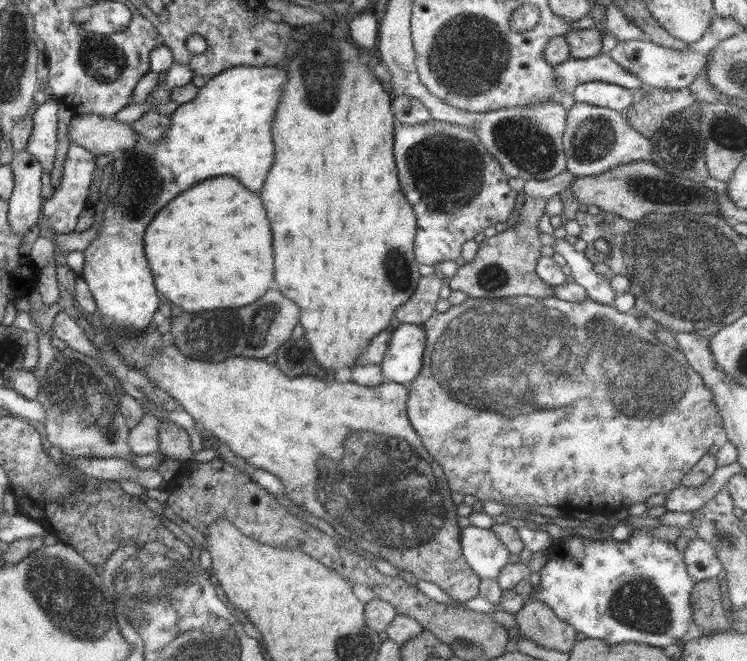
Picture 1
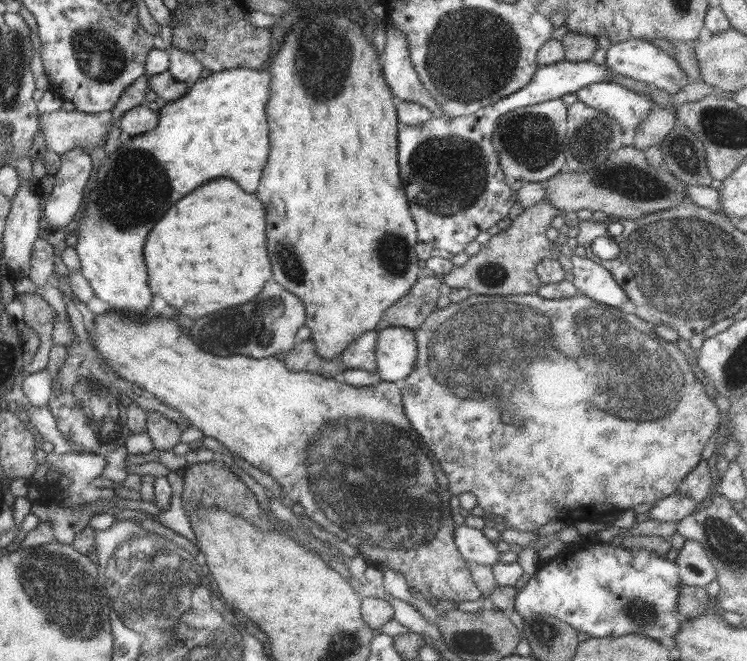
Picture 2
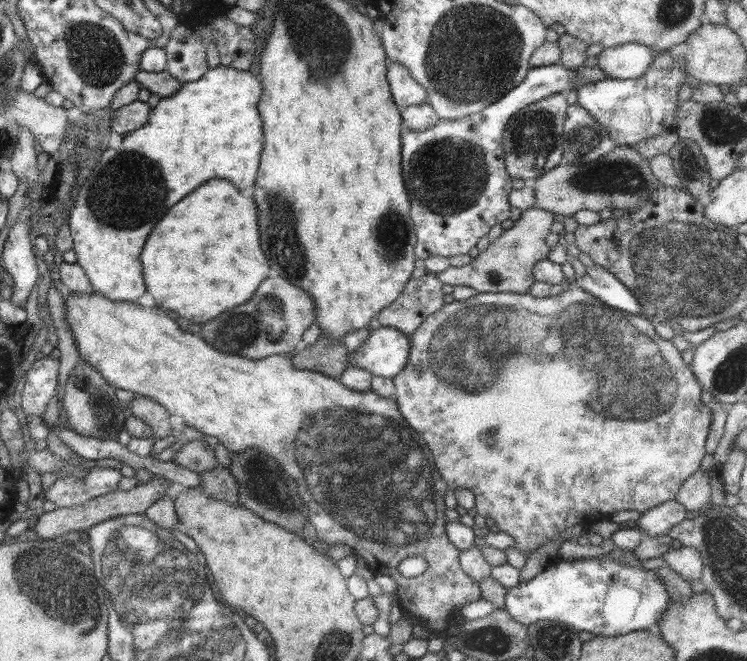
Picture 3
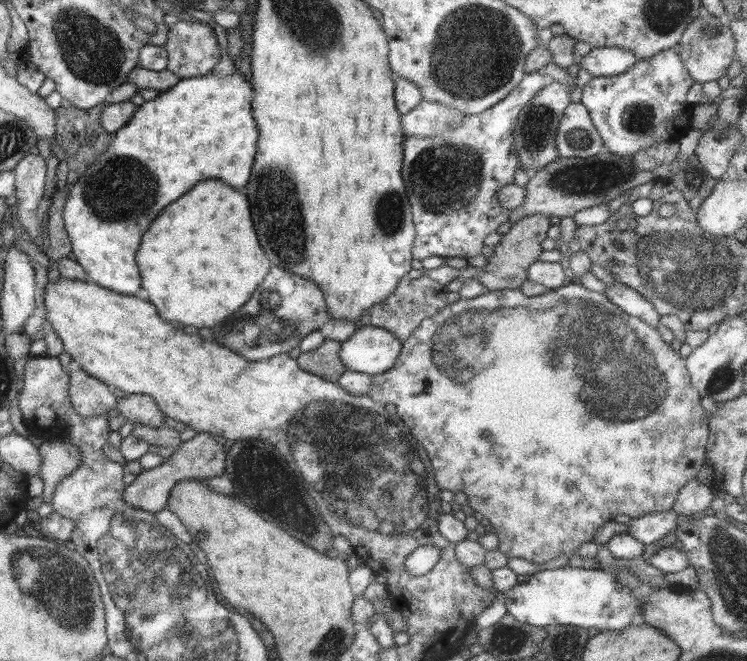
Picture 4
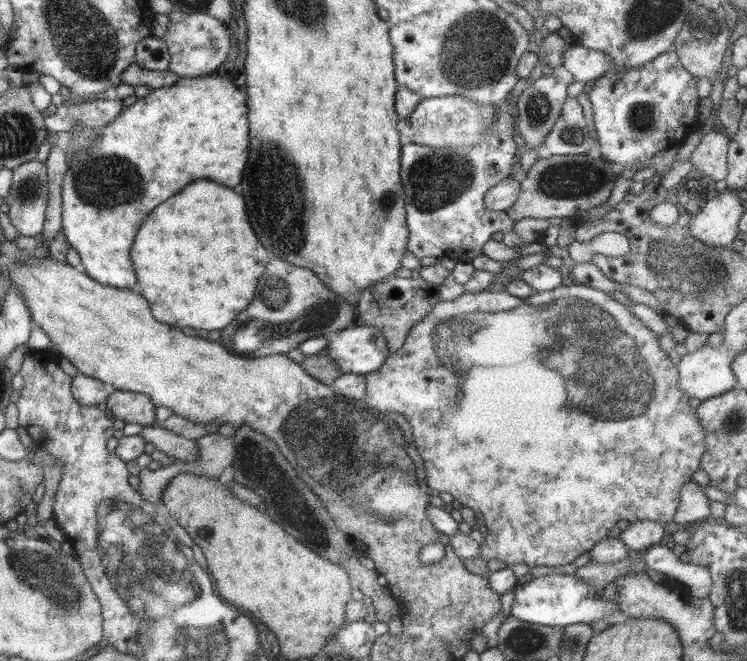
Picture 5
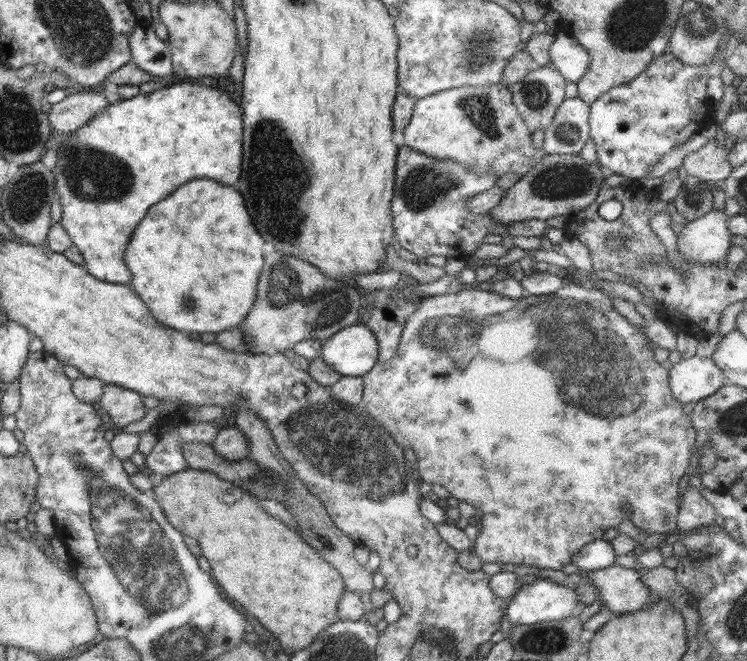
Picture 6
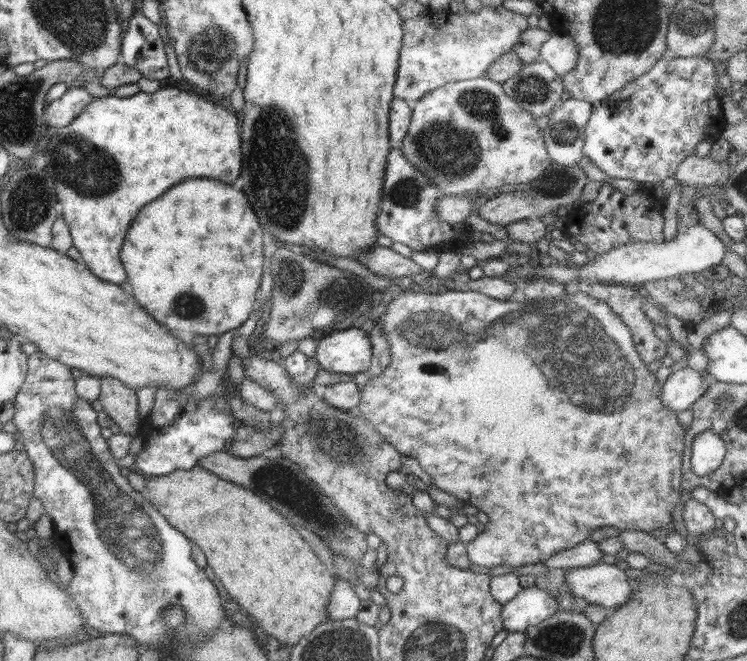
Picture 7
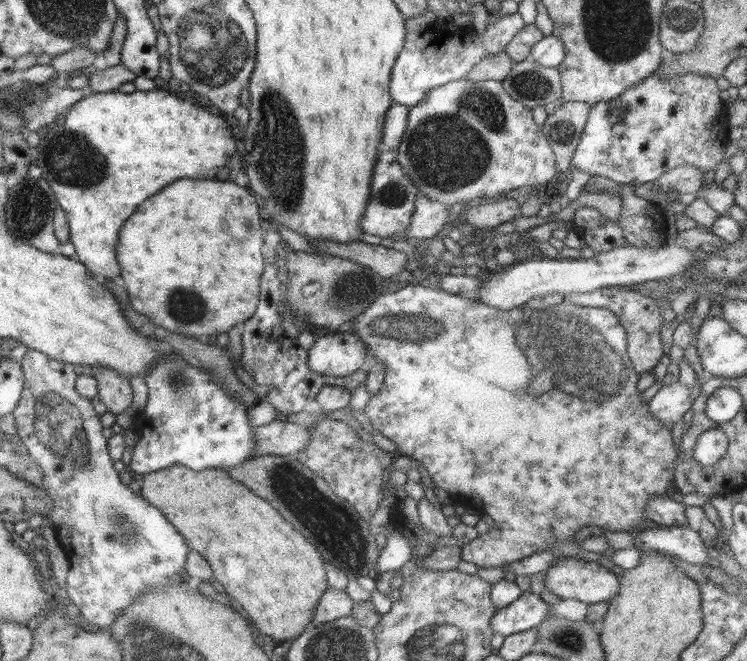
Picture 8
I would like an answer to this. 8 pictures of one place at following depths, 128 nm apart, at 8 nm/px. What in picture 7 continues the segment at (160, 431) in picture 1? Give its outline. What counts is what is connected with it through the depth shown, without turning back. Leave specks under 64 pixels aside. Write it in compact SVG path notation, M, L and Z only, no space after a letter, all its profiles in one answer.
M109 376L99 377L100 392L97 400L102 411L117 424L121 433L135 434L140 428L135 391L120 380Z

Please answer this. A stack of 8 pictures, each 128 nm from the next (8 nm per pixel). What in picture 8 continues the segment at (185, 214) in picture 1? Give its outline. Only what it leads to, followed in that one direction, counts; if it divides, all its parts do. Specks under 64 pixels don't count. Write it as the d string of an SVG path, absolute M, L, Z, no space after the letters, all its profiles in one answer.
M175 180L173 184L165 186L161 192L151 196L149 200L141 202L133 216L119 228L117 244L115 246L115 258L119 266L120 277L125 280L126 294L131 298L133 309L145 316L149 316L155 324L167 328L170 332L180 333L189 337L197 338L201 335L219 335L227 333L233 326L240 326L256 310L259 296L259 276L263 270L261 260L261 230L259 230L259 218L257 218L257 204L253 196L249 196L247 190L231 184L231 182L215 182L215 180Z

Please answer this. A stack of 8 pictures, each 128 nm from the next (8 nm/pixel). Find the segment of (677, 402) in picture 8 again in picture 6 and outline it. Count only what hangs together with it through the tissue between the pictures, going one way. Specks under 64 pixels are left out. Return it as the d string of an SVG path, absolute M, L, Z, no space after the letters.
M695 355L673 363L667 374L671 396L681 404L697 402L727 383L710 358Z

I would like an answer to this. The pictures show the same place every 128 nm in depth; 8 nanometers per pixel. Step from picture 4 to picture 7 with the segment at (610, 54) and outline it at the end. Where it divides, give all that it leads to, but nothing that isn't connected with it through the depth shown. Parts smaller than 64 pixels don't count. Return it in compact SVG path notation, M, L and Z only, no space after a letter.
M551 32L550 36L539 46L538 60L543 60L559 76L566 76L573 71L577 62L577 49L573 39L558 32Z

